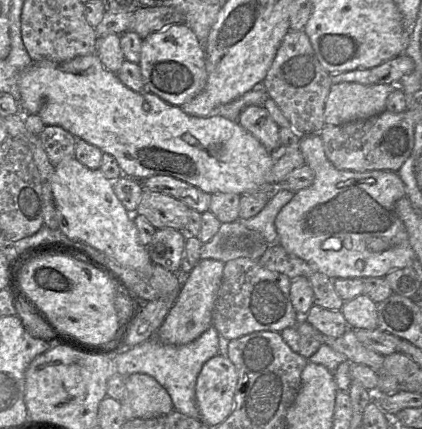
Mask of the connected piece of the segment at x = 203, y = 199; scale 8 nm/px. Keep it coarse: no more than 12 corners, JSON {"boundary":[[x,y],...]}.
{"boundary":[[157,175],[143,189],[170,195],[199,213],[211,194],[180,179]]}

